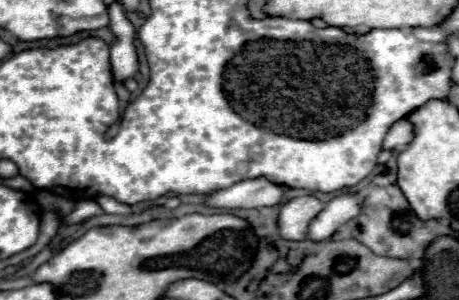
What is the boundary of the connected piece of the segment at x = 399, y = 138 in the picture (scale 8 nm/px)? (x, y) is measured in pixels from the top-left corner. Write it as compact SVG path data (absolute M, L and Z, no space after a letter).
M403 118L403 120L399 120L399 122L395 122L395 124L391 126L389 134L385 136L383 148L393 150L393 148L397 148L397 146L407 146L407 144L413 140L413 136L415 136L413 124L411 124L407 118Z

